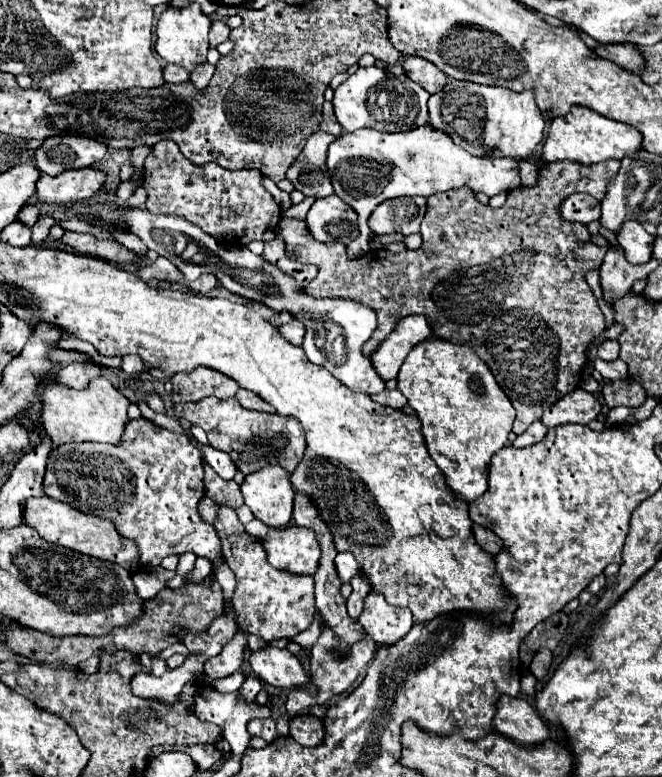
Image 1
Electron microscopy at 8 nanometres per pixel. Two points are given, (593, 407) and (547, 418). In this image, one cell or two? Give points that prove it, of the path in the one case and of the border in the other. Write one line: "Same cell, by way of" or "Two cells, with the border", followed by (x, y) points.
Same cell, by way of (575, 406), (570, 412)

